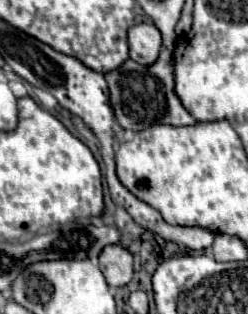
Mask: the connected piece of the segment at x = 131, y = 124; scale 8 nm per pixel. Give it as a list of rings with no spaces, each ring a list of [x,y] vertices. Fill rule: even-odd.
[[[165,47],[153,65],[139,65],[127,59],[119,69],[105,73],[109,87],[109,105],[115,121],[125,131],[143,131],[155,125],[197,125],[197,119],[183,107],[175,93],[175,67],[173,55]]]

